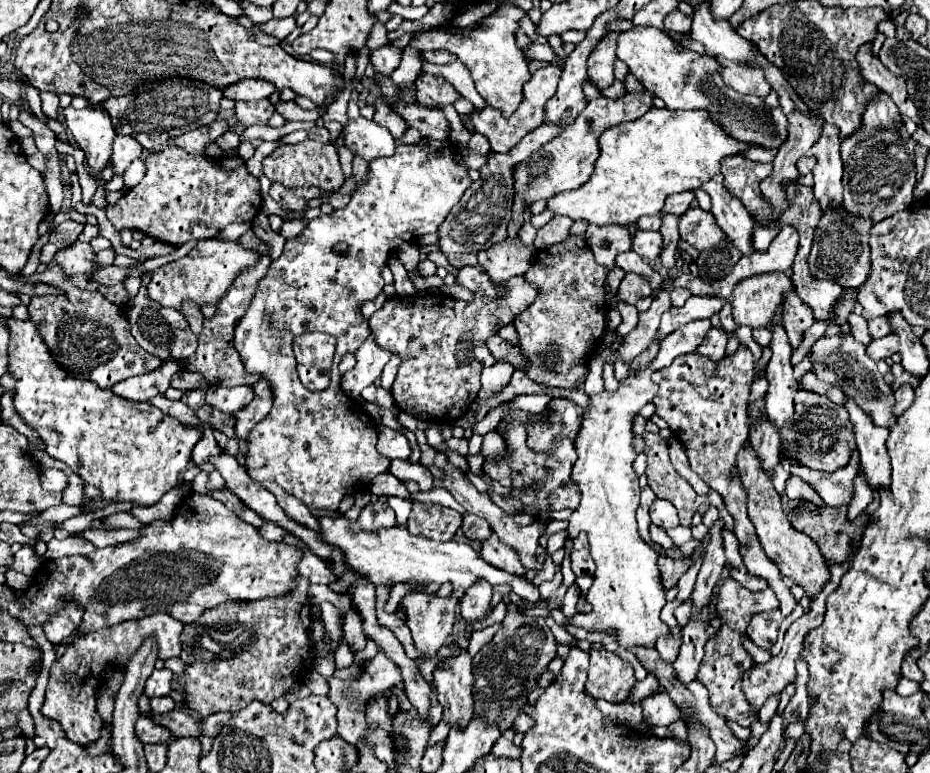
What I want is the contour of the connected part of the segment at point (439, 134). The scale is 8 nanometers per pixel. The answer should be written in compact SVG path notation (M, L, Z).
M418 103L412 105L394 105L394 109L408 121L410 127L418 129L424 139L444 141L450 137L450 125L440 109L428 109Z

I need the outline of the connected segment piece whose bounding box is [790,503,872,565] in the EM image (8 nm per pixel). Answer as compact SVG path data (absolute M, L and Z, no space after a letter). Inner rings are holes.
M800 503L798 505L798 511L794 515L790 515L790 521L792 521L792 527L796 531L802 531L802 533L808 533L810 535L810 539L818 545L820 555L824 557L826 563L840 563L842 565L846 561L850 561L852 547L854 547L852 543L858 541L860 533L872 523L872 515L860 513L854 521L850 521L848 519L848 507L846 505L844 507L828 507L828 505L818 507L816 505L816 511L812 511L808 505Z

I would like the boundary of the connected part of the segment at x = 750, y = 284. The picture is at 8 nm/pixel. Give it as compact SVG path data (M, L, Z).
M782 271L746 277L736 283L736 289L730 297L732 317L738 325L748 325L752 329L768 327L776 315L784 291L790 289L792 281Z

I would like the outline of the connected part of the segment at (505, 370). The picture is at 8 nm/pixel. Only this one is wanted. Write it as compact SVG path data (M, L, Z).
M494 363L492 367L482 371L482 387L480 387L480 395L478 395L478 403L484 405L484 401L496 393L500 393L510 377L514 373L514 367L508 367L506 363Z

